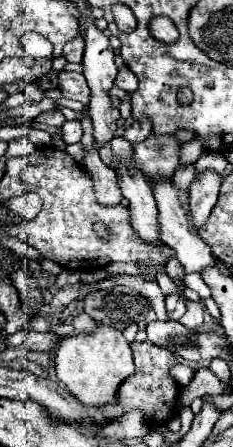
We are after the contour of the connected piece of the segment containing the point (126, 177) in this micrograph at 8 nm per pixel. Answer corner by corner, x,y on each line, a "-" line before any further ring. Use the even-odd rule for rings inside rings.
112,138
112,152
120,156
118,176
120,176
122,194
130,202
128,210
130,210
132,228
144,242
152,246
160,246
162,242
160,242
158,208
156,208
154,192
150,182
144,178
144,174
140,174
140,170
136,170
136,166
128,160
130,150
132,150
130,142
126,142
124,138

